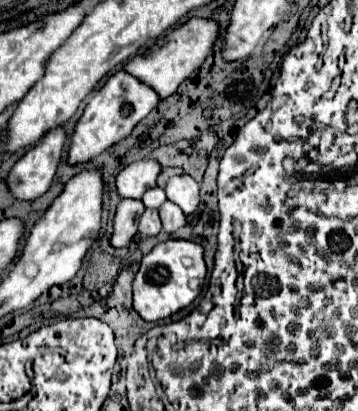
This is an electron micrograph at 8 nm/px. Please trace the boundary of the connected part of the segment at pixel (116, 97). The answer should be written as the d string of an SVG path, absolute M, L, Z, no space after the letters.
M118 70L116 74L112 74L106 80L106 84L94 94L94 98L84 108L84 114L78 120L78 124L74 128L74 134L70 138L70 148L68 148L66 162L70 166L78 166L78 164L88 164L88 162L96 160L104 150L118 144L126 136L130 136L132 128L144 116L148 116L150 110L154 110L158 102L160 102L160 98L152 88L148 88L146 84L136 80L134 76L126 74L124 70Z

